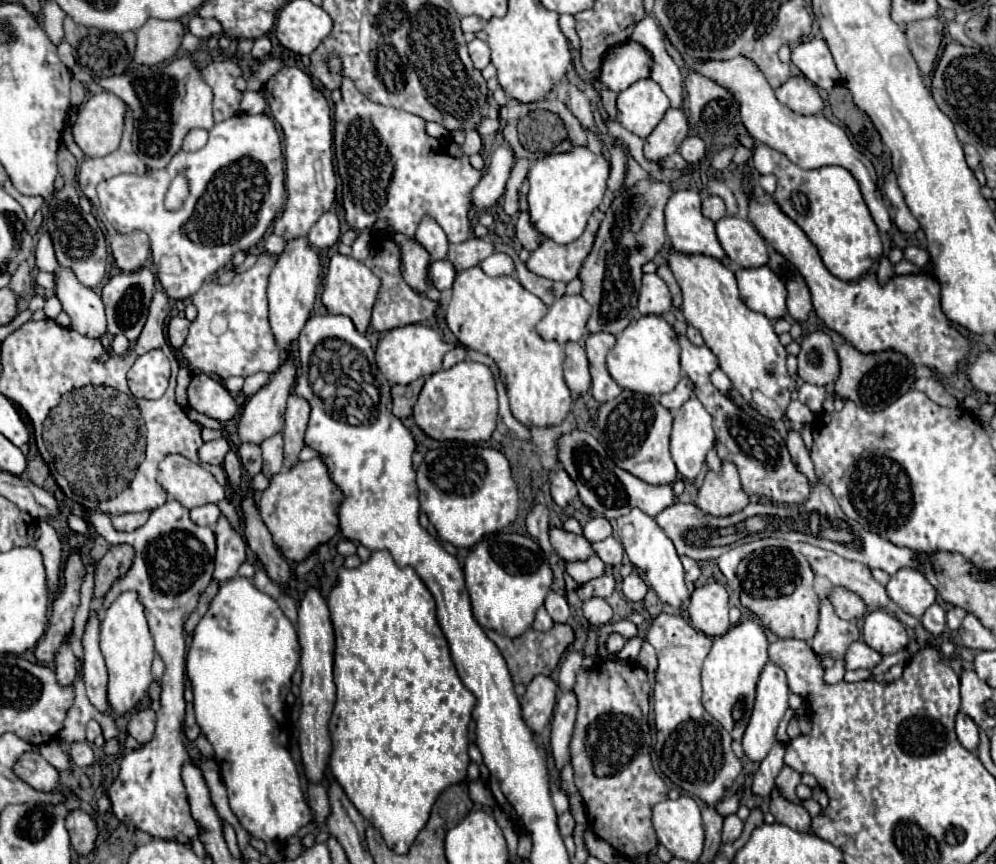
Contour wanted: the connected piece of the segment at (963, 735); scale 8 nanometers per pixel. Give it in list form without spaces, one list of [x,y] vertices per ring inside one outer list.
[[[962,711],[956,715],[956,735],[968,751],[976,751],[976,747],[978,747],[978,725]]]

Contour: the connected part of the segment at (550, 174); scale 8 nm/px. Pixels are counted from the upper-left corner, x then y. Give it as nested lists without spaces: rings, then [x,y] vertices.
[[[578,147],[568,153],[546,155],[536,161],[528,171],[530,191],[528,191],[528,213],[530,223],[548,239],[566,245],[576,241],[592,211],[602,203],[606,193],[610,165],[602,155],[594,155],[588,147]]]

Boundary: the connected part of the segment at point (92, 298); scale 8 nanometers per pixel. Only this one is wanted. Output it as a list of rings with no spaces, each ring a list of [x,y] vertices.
[[[58,267],[56,271],[56,295],[62,303],[62,309],[72,319],[72,329],[84,337],[100,339],[108,333],[106,313],[102,299],[90,289],[78,283],[70,269]]]

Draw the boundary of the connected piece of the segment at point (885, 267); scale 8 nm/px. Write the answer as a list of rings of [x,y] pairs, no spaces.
[[[882,257],[880,261],[882,261],[882,263],[880,263],[880,267],[878,267],[878,279],[880,279],[882,283],[886,283],[886,281],[894,275],[894,265],[890,263],[888,257]]]

